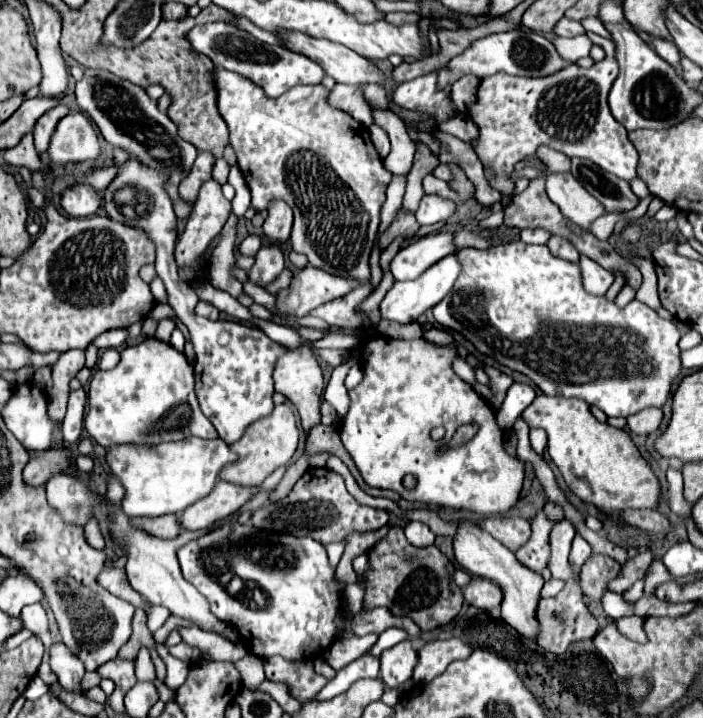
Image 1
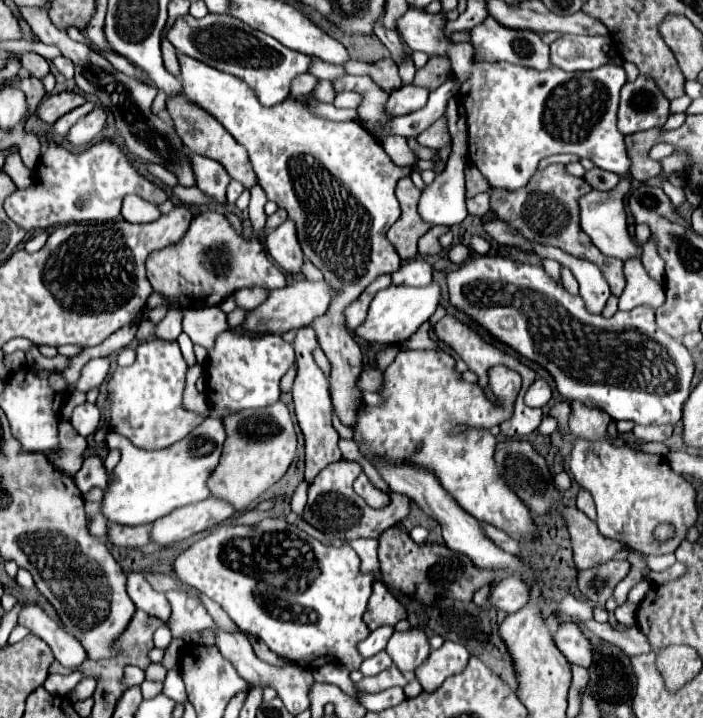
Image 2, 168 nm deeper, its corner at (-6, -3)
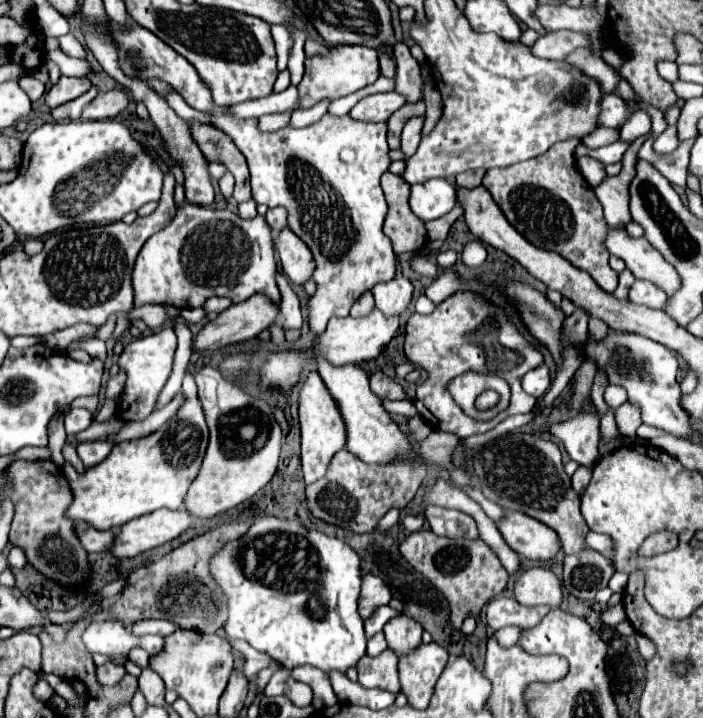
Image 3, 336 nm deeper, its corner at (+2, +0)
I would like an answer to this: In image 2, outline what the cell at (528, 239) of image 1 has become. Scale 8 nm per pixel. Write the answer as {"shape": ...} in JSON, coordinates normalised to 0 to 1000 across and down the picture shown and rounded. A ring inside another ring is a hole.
{"shape":[[[771,361],[771,370],[775,377],[794,394],[798,396],[798,369],[787,361]]]}

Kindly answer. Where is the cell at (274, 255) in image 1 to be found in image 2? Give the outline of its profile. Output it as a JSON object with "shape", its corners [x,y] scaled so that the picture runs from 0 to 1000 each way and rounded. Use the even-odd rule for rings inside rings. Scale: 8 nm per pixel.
{"shape":[[[346,403],[346,405],[337,405],[331,414],[334,414],[334,425],[340,430],[357,433],[366,425],[371,425],[374,416],[380,416],[380,408],[383,405],[377,405],[377,403]]]}

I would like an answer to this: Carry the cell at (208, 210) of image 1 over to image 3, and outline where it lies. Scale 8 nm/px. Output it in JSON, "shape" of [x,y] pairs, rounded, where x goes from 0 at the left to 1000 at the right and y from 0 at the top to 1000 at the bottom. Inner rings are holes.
{"shape":[[[260,284],[249,306],[218,326],[195,357],[189,376],[192,429],[206,423],[238,423],[255,432],[286,429],[300,412],[323,412],[331,421],[343,421],[363,407],[377,407],[397,421],[391,384],[388,334],[374,301],[346,306],[326,292]]]}

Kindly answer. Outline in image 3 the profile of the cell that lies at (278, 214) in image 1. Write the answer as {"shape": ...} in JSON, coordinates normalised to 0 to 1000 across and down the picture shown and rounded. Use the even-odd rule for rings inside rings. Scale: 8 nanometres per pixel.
{"shape":[[[403,318],[388,331],[388,340],[391,340],[394,357],[400,362],[403,382],[420,396],[437,393],[445,382],[445,373],[448,373],[448,362],[442,357],[442,348],[411,318]]]}

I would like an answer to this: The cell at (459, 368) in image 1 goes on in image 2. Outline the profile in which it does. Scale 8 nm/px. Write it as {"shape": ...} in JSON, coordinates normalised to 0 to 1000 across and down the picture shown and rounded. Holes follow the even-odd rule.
{"shape":[[[607,446],[585,472],[576,475],[582,486],[622,486],[622,478],[610,469],[610,458],[613,458],[610,454],[612,448]]]}

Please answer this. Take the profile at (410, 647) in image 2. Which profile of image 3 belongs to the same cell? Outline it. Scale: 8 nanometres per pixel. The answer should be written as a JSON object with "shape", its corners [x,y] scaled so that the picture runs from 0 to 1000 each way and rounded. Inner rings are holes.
{"shape":[[[576,855],[556,861],[548,869],[545,880],[548,880],[550,903],[559,905],[565,914],[579,914],[582,908],[587,908],[590,903],[599,900],[602,872],[596,872],[596,866],[590,866],[587,861],[582,861]]]}

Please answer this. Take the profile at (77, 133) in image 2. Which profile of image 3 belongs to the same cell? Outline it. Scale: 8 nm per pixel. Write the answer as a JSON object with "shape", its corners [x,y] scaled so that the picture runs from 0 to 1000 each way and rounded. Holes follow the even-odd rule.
{"shape":[[[155,125],[138,131],[138,136],[118,150],[115,167],[152,167],[164,164],[172,153],[181,150],[181,134],[169,125]]]}

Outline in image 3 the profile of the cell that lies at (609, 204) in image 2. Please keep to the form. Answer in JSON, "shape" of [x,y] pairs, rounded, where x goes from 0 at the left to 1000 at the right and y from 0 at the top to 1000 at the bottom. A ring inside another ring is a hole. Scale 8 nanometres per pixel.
{"shape":[[[869,318],[858,340],[866,354],[883,359],[892,368],[903,387],[932,393],[949,407],[949,412],[966,404],[969,390],[960,373],[946,365],[943,357],[917,331],[898,331],[886,318]]]}

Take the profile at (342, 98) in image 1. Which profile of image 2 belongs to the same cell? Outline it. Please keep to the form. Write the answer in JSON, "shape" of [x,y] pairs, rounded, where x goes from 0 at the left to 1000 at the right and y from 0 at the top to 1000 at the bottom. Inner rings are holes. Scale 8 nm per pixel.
{"shape":[[[459,110],[451,113],[451,121],[445,124],[445,132],[448,132],[451,138],[462,141],[462,143],[474,143],[474,138],[477,138],[477,127],[474,127],[471,116],[468,116],[468,113],[459,113]]]}

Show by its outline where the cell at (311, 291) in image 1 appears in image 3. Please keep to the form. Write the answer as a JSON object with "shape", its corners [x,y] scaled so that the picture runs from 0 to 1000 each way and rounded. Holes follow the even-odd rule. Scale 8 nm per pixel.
{"shape":[[[360,409],[357,415],[337,421],[331,426],[326,426],[323,432],[317,432],[309,446],[294,448],[286,462],[277,471],[277,487],[312,487],[320,482],[331,482],[331,479],[343,479],[343,476],[354,476],[360,471],[366,471],[374,460],[385,457],[391,451],[397,440],[397,426],[394,421],[388,421],[380,409]]]}

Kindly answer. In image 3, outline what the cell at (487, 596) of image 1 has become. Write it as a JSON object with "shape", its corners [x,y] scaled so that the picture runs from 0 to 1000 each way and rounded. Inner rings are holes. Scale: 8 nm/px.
{"shape":[[[750,791],[744,794],[733,813],[730,813],[730,830],[744,844],[767,844],[778,841],[784,847],[798,841],[798,813],[795,805],[778,794],[778,791]]]}

